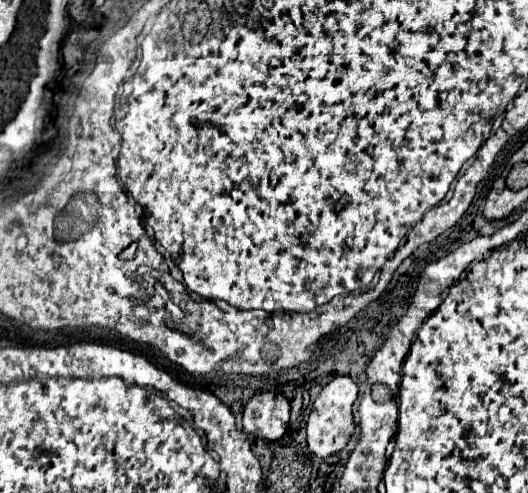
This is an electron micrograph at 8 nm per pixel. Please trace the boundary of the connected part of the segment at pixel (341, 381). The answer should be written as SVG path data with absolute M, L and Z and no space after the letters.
M335 377L321 389L307 419L307 445L313 455L325 459L347 445L355 429L355 421L353 421L355 399L357 399L357 385L353 383L351 377Z

